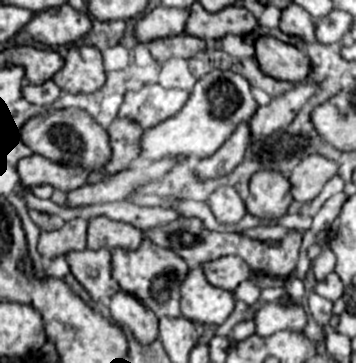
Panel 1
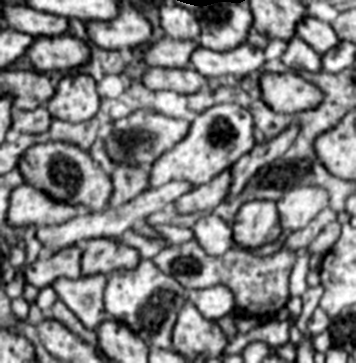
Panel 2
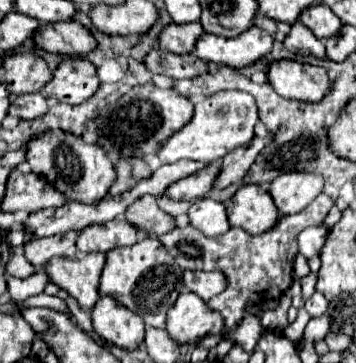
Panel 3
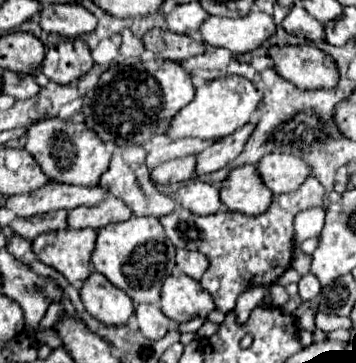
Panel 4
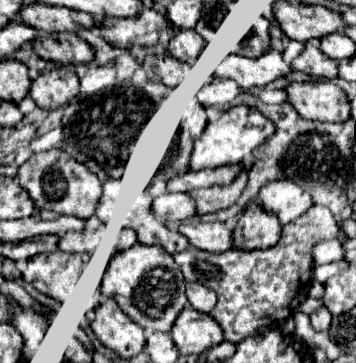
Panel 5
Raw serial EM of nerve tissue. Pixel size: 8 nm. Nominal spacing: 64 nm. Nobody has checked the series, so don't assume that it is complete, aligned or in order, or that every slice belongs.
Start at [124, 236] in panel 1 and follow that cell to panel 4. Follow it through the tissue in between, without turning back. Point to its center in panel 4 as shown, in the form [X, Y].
[111, 210]

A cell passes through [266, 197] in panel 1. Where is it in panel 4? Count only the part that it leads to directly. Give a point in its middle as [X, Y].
[243, 191]

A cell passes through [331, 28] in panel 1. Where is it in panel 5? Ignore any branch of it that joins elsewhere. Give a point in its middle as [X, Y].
[352, 70]

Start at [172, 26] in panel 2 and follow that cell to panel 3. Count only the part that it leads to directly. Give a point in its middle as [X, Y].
[185, 7]

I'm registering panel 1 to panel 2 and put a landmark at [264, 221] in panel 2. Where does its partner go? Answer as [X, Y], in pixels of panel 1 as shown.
[273, 194]

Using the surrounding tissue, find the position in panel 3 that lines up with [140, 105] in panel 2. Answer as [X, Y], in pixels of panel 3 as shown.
[139, 87]

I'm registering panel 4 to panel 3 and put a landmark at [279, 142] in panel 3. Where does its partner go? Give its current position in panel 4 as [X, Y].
[273, 123]

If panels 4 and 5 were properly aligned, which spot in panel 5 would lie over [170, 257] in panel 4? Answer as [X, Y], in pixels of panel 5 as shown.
[181, 290]

